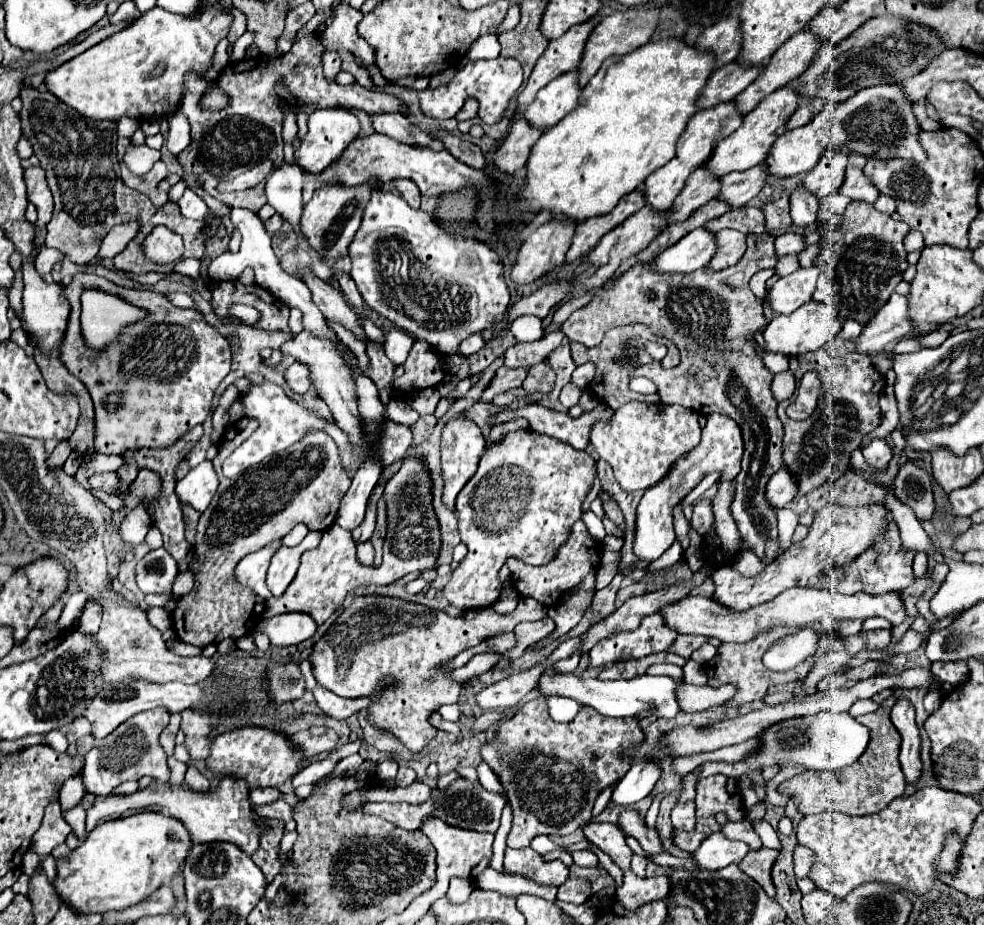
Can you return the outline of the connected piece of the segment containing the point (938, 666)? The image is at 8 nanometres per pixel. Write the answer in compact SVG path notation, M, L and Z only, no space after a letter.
M934 662L930 666L934 676L942 682L948 682L950 686L960 686L966 682L968 666L966 662Z

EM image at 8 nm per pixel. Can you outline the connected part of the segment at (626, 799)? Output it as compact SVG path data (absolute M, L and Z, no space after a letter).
M652 760L636 762L626 772L626 776L616 784L612 802L620 806L630 806L634 802L640 802L642 798L646 798L652 792L658 778L660 778L658 764L654 764Z

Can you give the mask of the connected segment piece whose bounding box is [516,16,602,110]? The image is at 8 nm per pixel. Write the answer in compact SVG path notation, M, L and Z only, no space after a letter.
M602 16L592 18L590 22L572 26L564 36L548 42L548 48L542 52L542 56L538 58L528 78L528 86L518 94L518 104L516 104L518 110L528 106L536 98L538 90L544 88L548 82L552 82L554 78L570 70L576 70L578 58L582 58L582 46L590 36L590 30L598 24L600 18Z

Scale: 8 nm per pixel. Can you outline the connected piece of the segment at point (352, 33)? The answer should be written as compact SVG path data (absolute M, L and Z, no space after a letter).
M338 4L332 16L332 22L326 26L326 30L318 36L322 46L326 50L338 50L344 48L358 58L362 58L366 64L374 62L374 54L370 46L358 36L356 24L362 20L362 12L354 10L350 4Z

